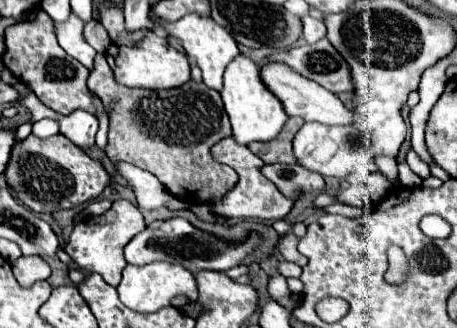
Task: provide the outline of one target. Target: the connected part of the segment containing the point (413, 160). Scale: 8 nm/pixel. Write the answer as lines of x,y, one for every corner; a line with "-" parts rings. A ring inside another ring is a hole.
410,149
408,151
408,157
406,157
406,163
408,163
408,167
418,175
418,177
422,177
422,179
426,179
426,177
430,177
430,167

